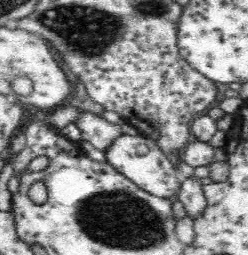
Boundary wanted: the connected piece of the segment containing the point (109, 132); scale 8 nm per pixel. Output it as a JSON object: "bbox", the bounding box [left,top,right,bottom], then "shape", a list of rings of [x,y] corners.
{"bbox":[71,110,121,151],"shape":[[[79,110],[76,115],[78,118],[73,118],[71,122],[79,130],[80,138],[91,143],[96,149],[104,151],[113,139],[121,135],[121,124],[114,124],[103,116]]]}

